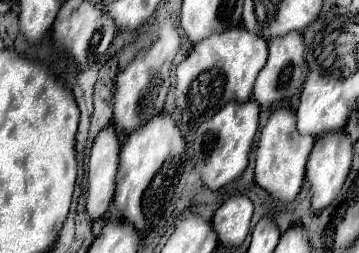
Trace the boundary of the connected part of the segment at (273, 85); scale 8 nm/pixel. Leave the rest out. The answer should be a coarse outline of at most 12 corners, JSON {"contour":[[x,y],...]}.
{"contour":[[300,32],[272,38],[254,100],[270,108],[308,76]]}

